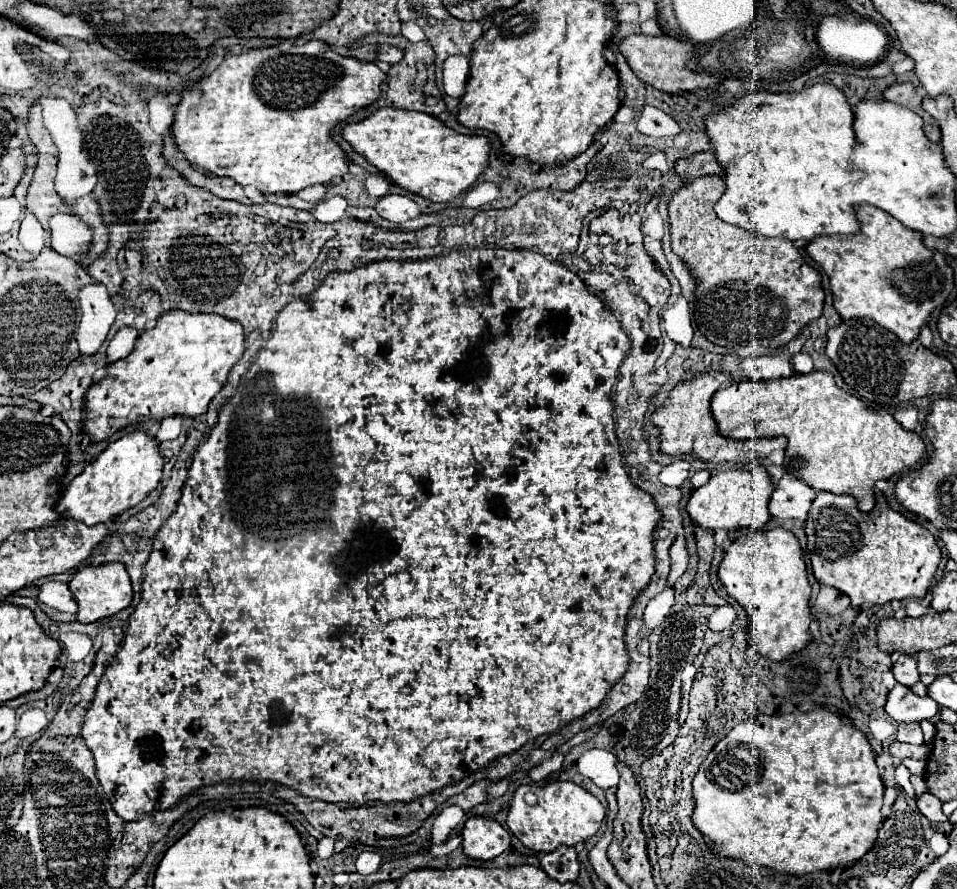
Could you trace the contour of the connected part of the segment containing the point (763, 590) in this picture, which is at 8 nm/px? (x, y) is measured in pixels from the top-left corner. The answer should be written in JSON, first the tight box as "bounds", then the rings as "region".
{"bounds":[718,527,812,661],"region":[[[776,527],[776,529],[754,531],[754,533],[738,537],[736,541],[732,541],[732,545],[724,553],[724,559],[718,567],[718,577],[722,585],[726,587],[728,595],[734,597],[746,609],[748,621],[750,621],[748,637],[756,643],[756,647],[760,649],[764,657],[780,661],[786,655],[800,651],[810,641],[810,621],[812,621],[810,607],[808,607],[810,583],[808,583],[800,543],[792,531]]]}

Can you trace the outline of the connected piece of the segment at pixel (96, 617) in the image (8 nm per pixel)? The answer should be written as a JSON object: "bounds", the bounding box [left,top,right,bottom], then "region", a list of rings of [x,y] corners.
{"bounds":[70,563,132,623],"region":[[[102,563],[98,567],[82,567],[74,573],[70,581],[70,591],[78,603],[78,621],[80,623],[94,623],[106,617],[116,615],[118,611],[126,609],[132,601],[132,585],[122,563]]]}

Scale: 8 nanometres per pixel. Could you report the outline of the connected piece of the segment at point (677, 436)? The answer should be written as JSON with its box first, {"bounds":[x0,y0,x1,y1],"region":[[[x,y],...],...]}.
{"bounds":[652,371,788,465],"region":[[[706,371],[706,373],[698,373],[692,379],[686,379],[674,385],[668,399],[652,415],[654,425],[660,427],[660,451],[662,453],[668,453],[674,457],[696,455],[714,465],[720,465],[720,463],[750,465],[768,457],[776,449],[786,449],[788,445],[786,437],[768,437],[768,439],[758,439],[758,441],[732,441],[730,437],[722,437],[718,433],[716,421],[710,409],[710,399],[720,387],[724,387],[730,381],[732,381],[730,373]]]}

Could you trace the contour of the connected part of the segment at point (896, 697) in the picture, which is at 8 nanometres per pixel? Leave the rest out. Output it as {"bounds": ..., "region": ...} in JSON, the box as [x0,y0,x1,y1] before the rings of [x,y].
{"bounds":[886,683,938,721],"region":[[[896,683],[896,687],[888,693],[886,713],[896,721],[922,721],[938,715],[938,703],[930,697],[918,697],[908,687]]]}

